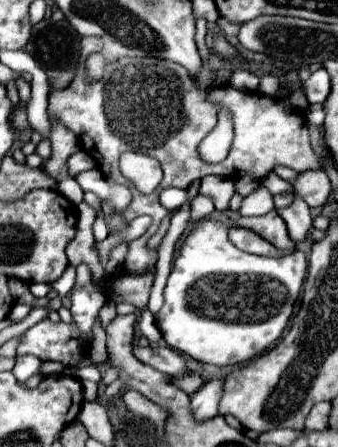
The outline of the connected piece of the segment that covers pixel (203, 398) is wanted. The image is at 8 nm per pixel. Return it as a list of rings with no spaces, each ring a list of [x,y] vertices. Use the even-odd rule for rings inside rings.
[[[211,377],[209,383],[205,383],[197,393],[191,397],[191,413],[199,421],[207,421],[219,415],[217,405],[223,393],[223,381],[217,377]]]

